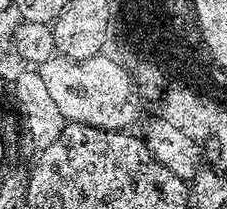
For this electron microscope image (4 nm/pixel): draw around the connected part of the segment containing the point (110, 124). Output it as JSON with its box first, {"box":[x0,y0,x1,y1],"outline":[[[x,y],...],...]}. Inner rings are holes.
{"box":[37,53,140,131],"outline":[[[107,53],[91,56],[85,60],[77,60],[68,57],[56,57],[38,64],[37,70],[41,80],[45,81],[54,104],[59,105],[66,122],[80,123],[81,125],[93,125],[97,129],[106,131],[127,131],[135,123],[139,115],[140,92],[137,84],[128,68],[123,67],[115,59],[110,59]]]}

